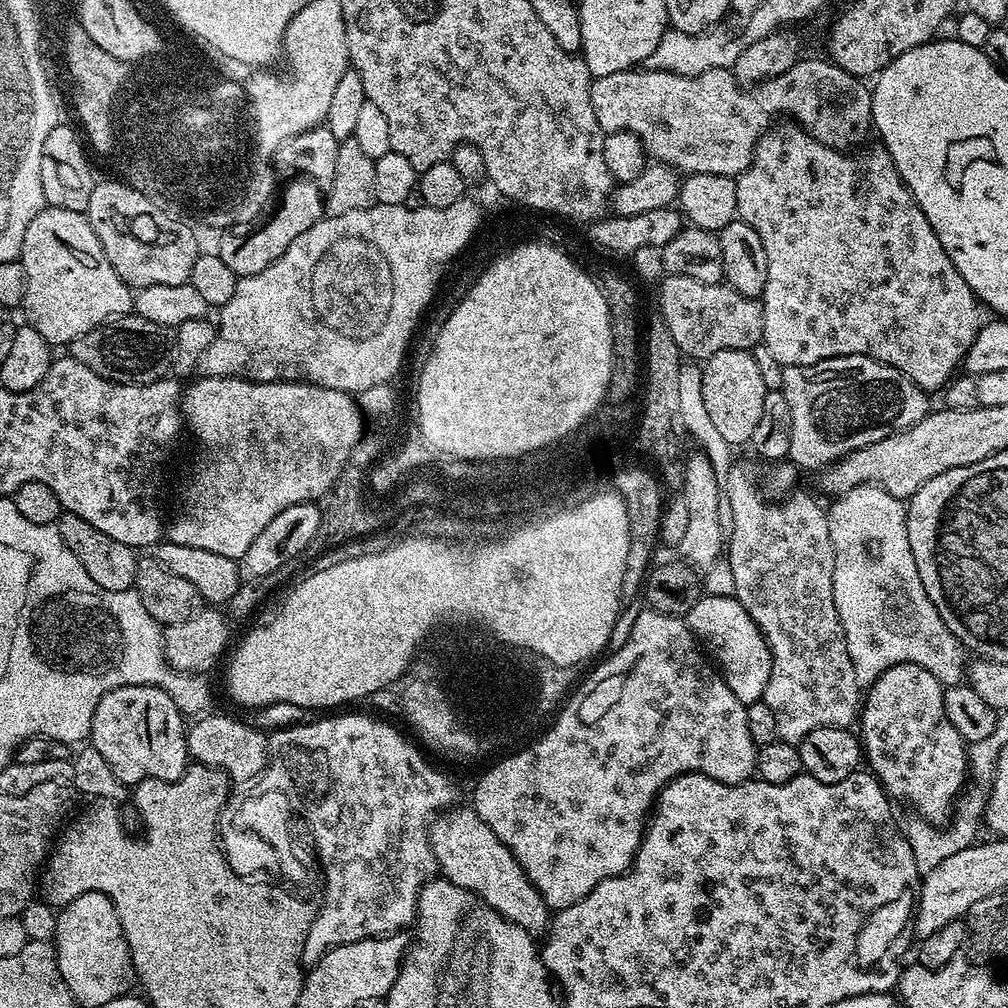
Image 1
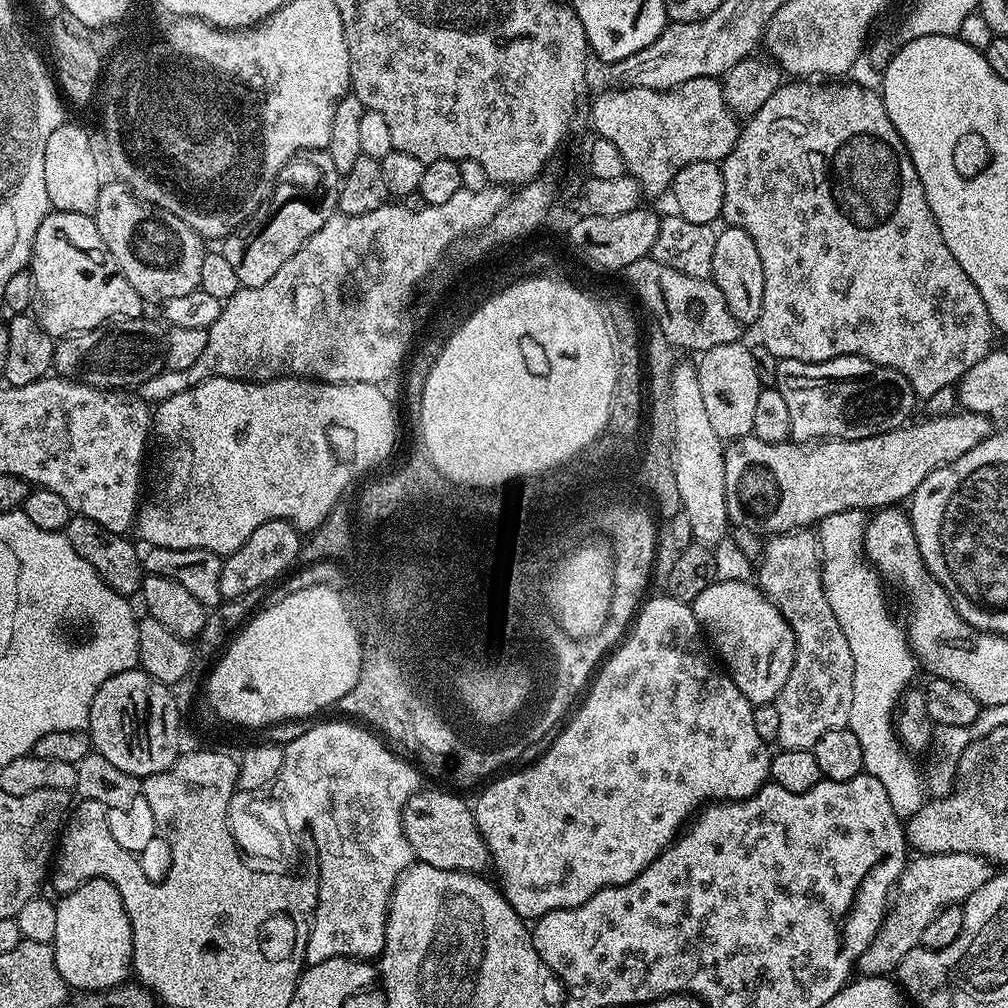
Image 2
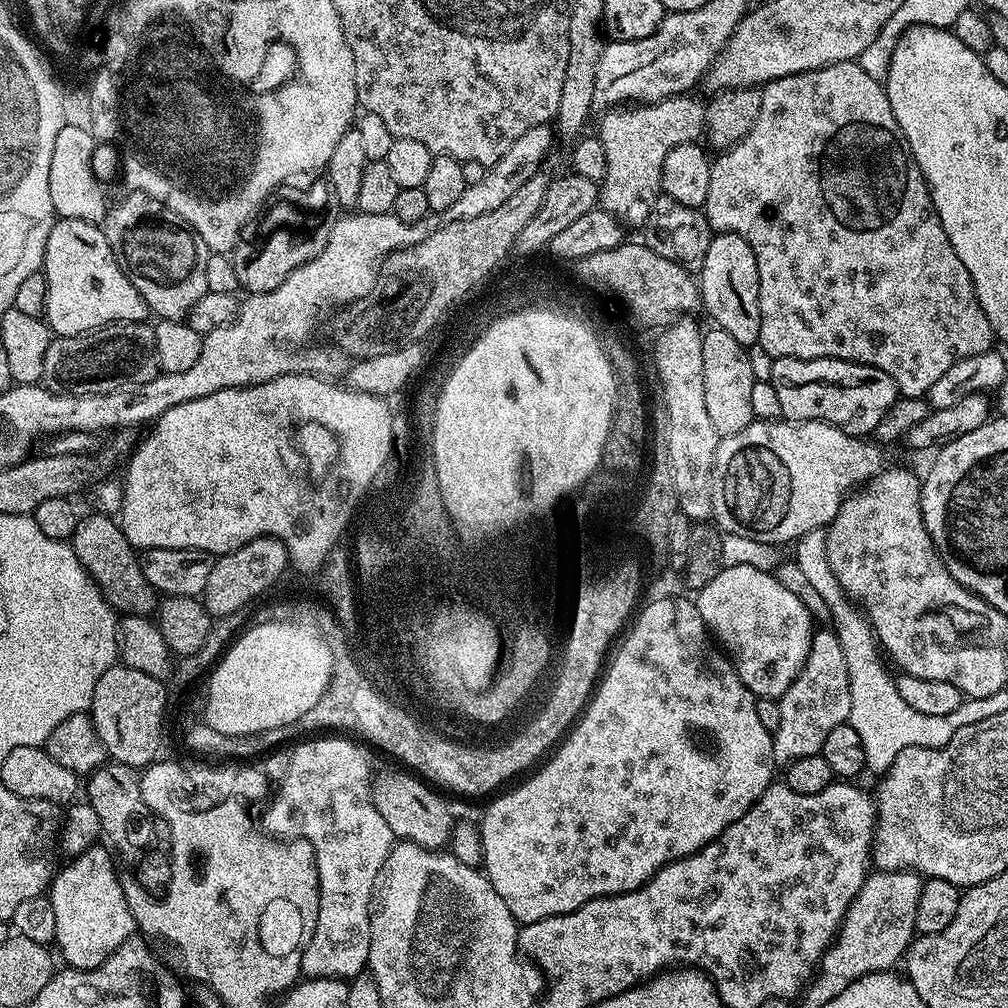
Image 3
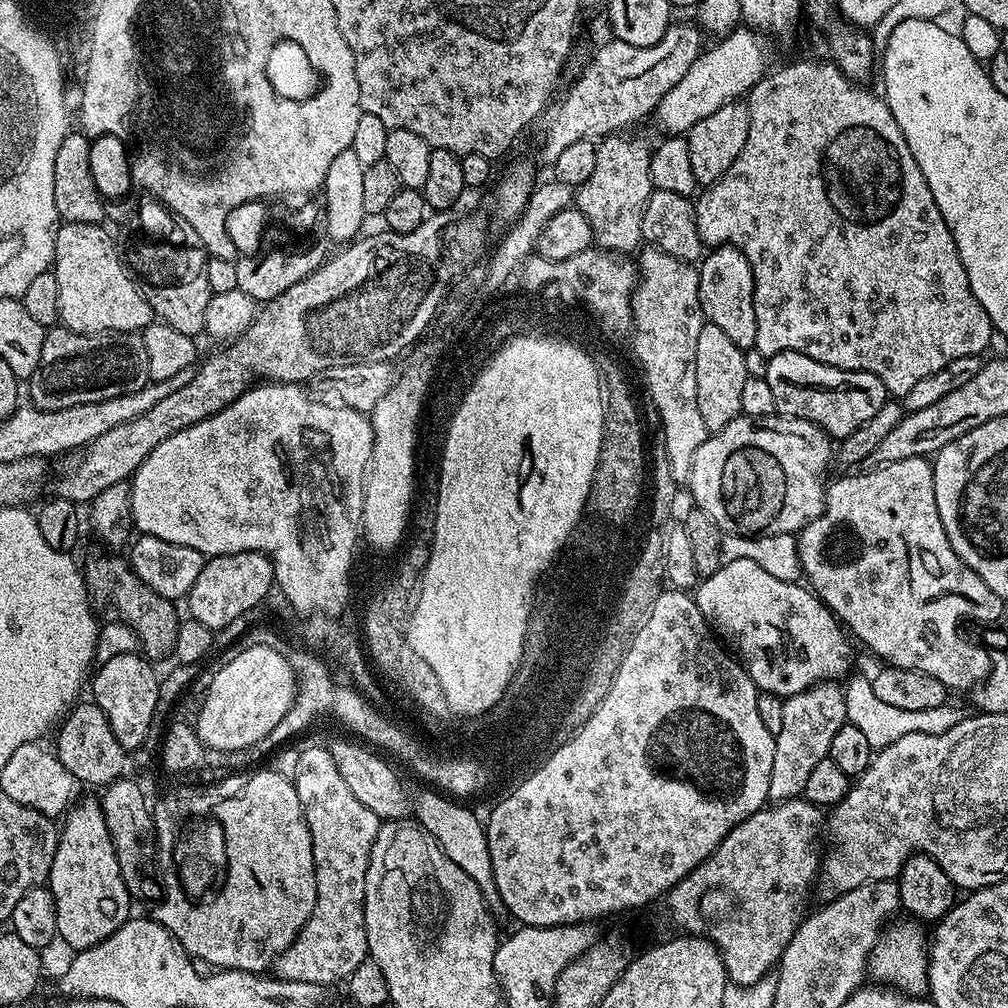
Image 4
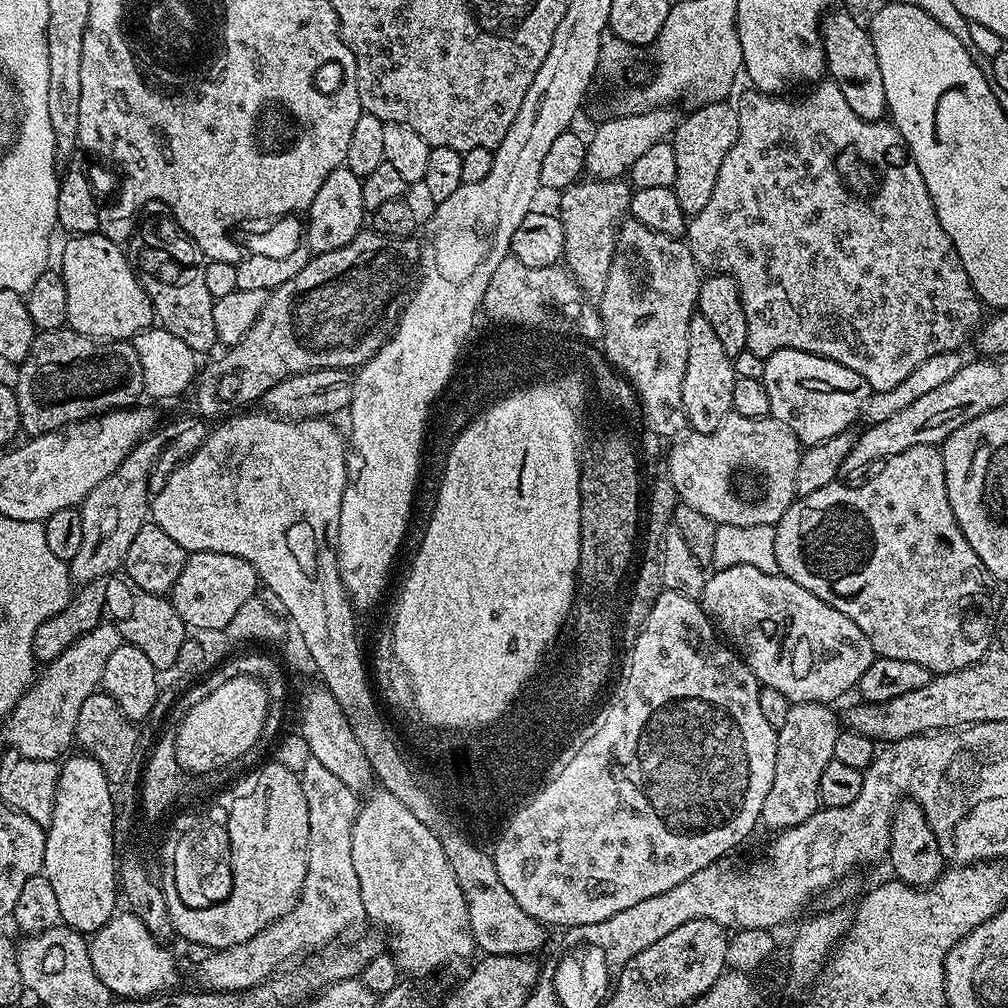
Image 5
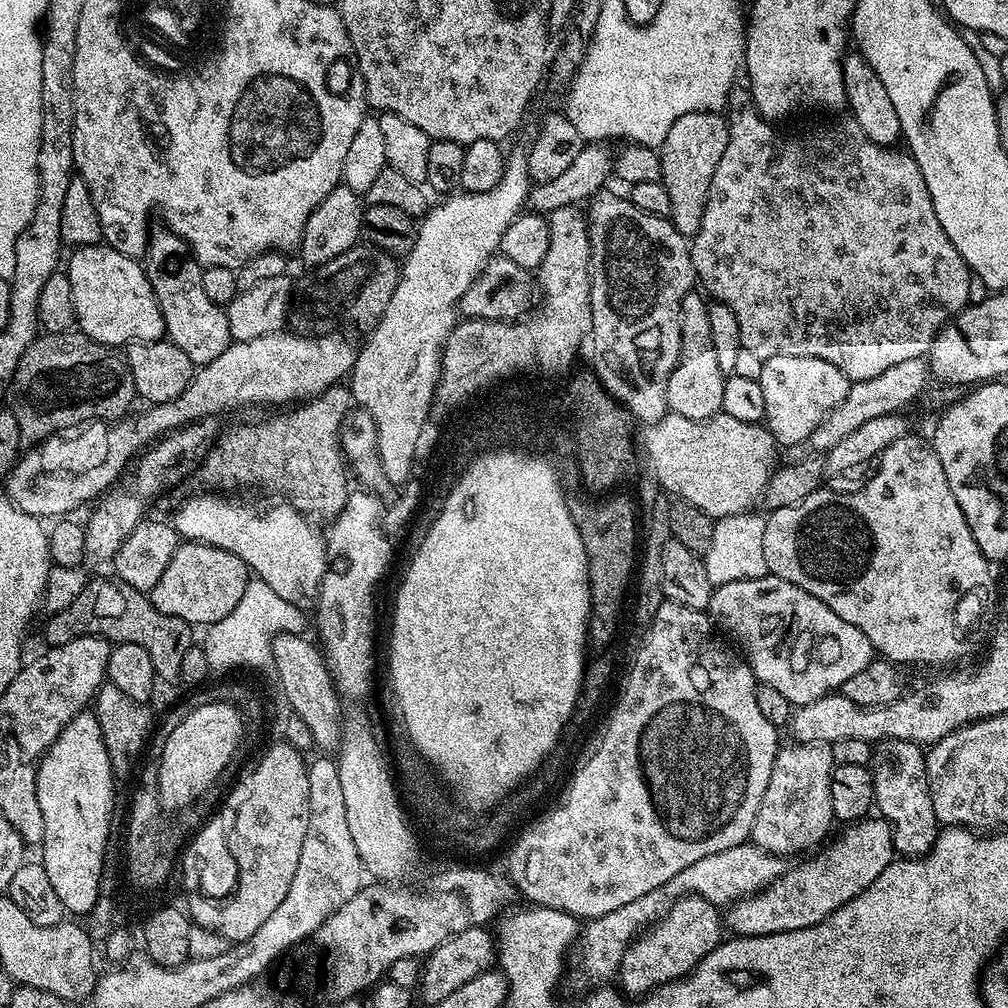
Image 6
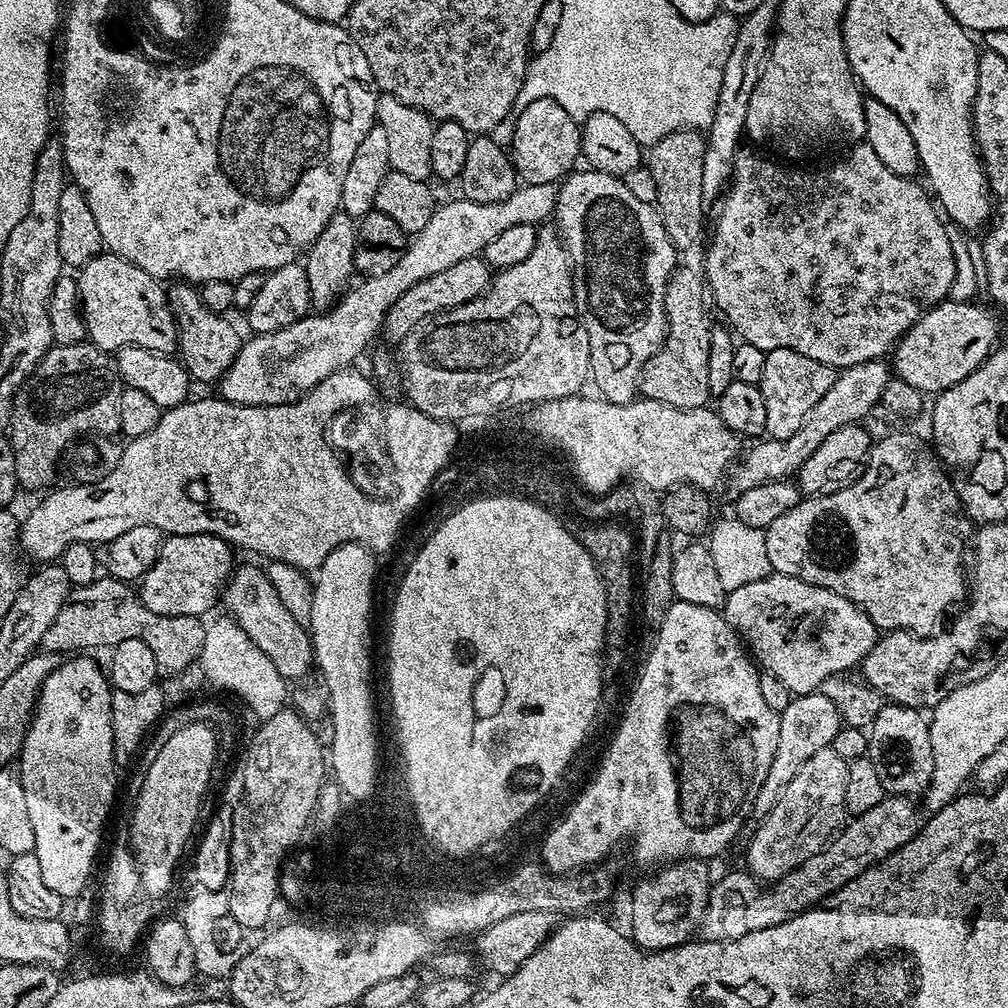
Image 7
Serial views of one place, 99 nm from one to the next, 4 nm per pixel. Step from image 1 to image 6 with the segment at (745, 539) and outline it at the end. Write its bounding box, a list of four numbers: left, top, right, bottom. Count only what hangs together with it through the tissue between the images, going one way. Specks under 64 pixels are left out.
[751,742,834,858]

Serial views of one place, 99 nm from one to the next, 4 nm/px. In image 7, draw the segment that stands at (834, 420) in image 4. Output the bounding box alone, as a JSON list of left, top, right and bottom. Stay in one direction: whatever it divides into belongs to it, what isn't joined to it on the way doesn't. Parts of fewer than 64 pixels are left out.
[760,348,837,440]

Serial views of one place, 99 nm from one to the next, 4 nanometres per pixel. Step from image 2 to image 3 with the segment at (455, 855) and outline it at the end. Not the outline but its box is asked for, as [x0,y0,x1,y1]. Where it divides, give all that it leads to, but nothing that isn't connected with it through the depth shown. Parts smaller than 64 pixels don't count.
[371,771,454,850]

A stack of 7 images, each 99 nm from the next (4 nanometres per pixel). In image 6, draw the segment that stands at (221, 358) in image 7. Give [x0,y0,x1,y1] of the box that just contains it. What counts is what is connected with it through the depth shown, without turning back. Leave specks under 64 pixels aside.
[142,230,233,366]

